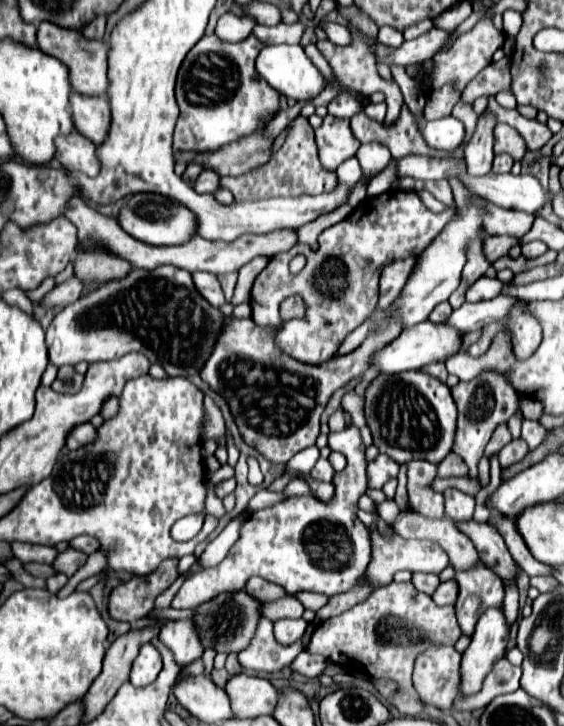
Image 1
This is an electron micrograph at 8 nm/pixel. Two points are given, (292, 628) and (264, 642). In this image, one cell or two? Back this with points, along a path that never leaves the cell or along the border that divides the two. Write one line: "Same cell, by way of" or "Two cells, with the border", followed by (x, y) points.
Two cells, with the border (274, 622), (274, 636), (277, 640), (277, 643), (280, 643), (282, 646), (289, 646), (290, 644), (296, 643), (298, 640), (302, 640)

